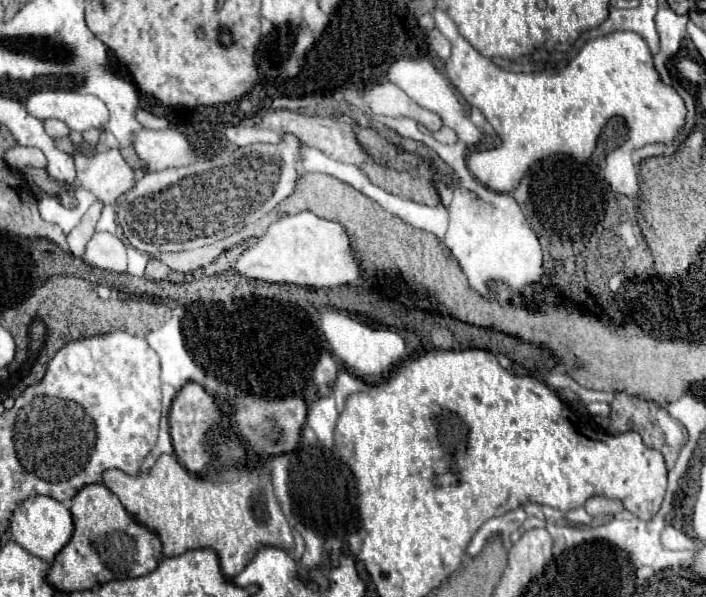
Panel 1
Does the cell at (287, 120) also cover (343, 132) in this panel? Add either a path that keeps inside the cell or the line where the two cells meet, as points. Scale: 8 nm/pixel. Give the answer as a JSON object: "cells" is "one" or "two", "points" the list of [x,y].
{"cells":"one","points":[[333,124]]}

